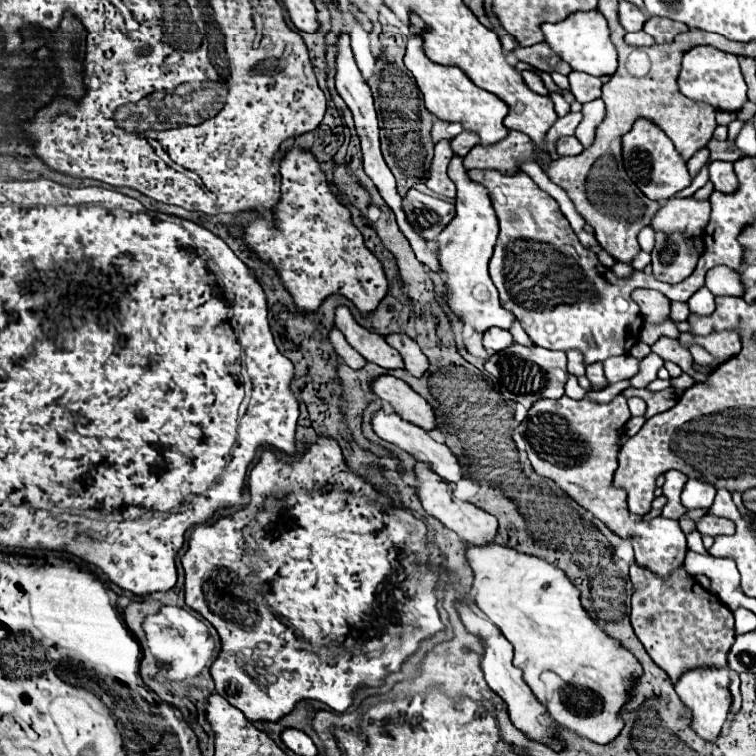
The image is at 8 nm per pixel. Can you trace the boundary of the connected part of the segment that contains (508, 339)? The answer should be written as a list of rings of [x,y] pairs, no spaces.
[[[491,328],[491,330],[487,330],[485,334],[483,334],[483,346],[485,346],[485,350],[487,350],[487,354],[495,354],[495,352],[499,352],[499,350],[505,350],[505,348],[509,348],[509,346],[513,346],[513,336],[511,336],[511,332],[505,332],[505,330],[495,330],[495,328]]]

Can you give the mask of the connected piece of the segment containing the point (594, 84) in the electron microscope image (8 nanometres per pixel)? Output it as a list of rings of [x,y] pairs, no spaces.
[[[571,72],[569,74],[569,82],[571,82],[571,92],[573,92],[577,102],[585,104],[589,100],[601,98],[603,82],[599,78],[587,76],[587,74],[581,74],[581,72]]]

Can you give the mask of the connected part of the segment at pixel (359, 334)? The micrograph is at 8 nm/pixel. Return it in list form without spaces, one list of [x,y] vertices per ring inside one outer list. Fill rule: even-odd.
[[[339,306],[337,308],[337,316],[335,316],[335,326],[343,332],[345,340],[367,360],[373,362],[385,370],[395,370],[395,368],[405,368],[401,354],[395,352],[395,348],[391,348],[383,336],[373,334],[369,330],[365,330],[363,326],[359,326],[349,308]]]

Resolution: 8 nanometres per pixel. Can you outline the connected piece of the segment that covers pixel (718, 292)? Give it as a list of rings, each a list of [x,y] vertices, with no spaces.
[[[725,266],[711,268],[707,272],[705,286],[711,290],[713,296],[735,296],[735,298],[741,298],[745,294],[745,288],[741,284],[739,274],[731,274],[731,270],[727,270]]]

